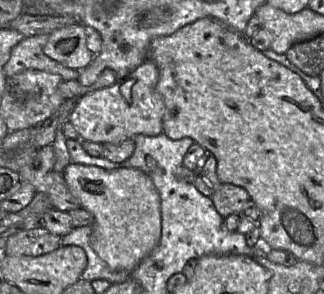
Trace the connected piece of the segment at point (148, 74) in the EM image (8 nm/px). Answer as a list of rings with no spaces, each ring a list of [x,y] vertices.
[[[145,59],[125,78],[111,86],[89,92],[78,99],[68,120],[73,124],[81,140],[97,143],[120,143],[135,135],[156,136],[163,133],[165,103],[157,91],[159,79],[157,65]]]

